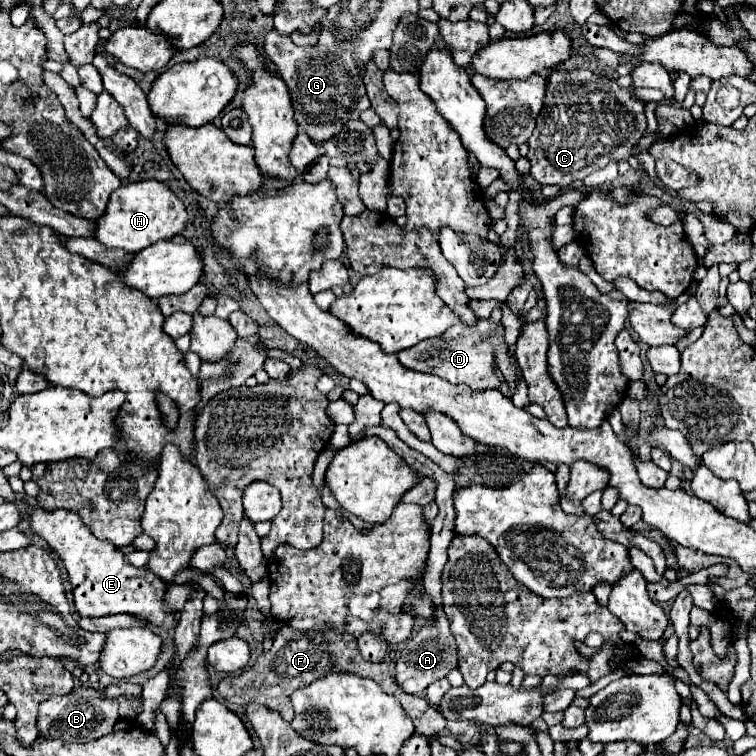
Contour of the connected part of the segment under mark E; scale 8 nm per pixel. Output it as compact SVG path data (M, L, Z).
M37 507L31 509L31 527L51 545L51 549L59 553L61 561L65 563L65 569L73 585L75 611L79 613L79 617L103 617L127 613L153 627L165 627L165 631L177 627L175 611L163 605L167 583L161 581L147 567L137 569L129 565L123 553L111 541L97 539L91 533L91 529L81 521L79 515L65 509L49 513Z

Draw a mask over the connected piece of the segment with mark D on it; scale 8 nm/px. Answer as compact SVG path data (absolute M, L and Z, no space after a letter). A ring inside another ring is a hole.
M481 319L479 325L467 327L467 333L461 335L459 327L451 327L441 337L433 337L431 341L421 341L415 345L415 349L405 349L403 353L397 353L403 367L419 373L431 373L439 375L441 379L453 383L453 385L469 385L475 391L485 389L497 389L505 397L513 397L517 381L521 377L521 371L515 363L515 359L509 355L509 345L505 341L505 327L499 323L493 323L491 319ZM493 367L499 367L503 379L497 379L497 373Z

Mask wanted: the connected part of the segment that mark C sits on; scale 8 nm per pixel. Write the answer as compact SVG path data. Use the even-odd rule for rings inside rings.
M591 69L553 71L547 77L543 109L527 141L531 177L541 185L569 187L609 161L627 159L647 131L645 105L633 95L633 87L619 87L617 81Z

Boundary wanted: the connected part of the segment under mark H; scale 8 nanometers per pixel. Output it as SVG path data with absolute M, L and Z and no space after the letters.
M137 181L121 185L107 205L107 213L97 221L95 239L107 247L117 247L129 253L139 253L145 247L179 235L187 225L183 201L161 181Z

